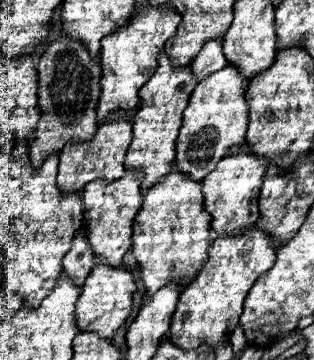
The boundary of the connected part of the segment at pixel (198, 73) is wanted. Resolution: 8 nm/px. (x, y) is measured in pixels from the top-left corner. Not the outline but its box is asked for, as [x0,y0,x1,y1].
[190,39,228,81]

